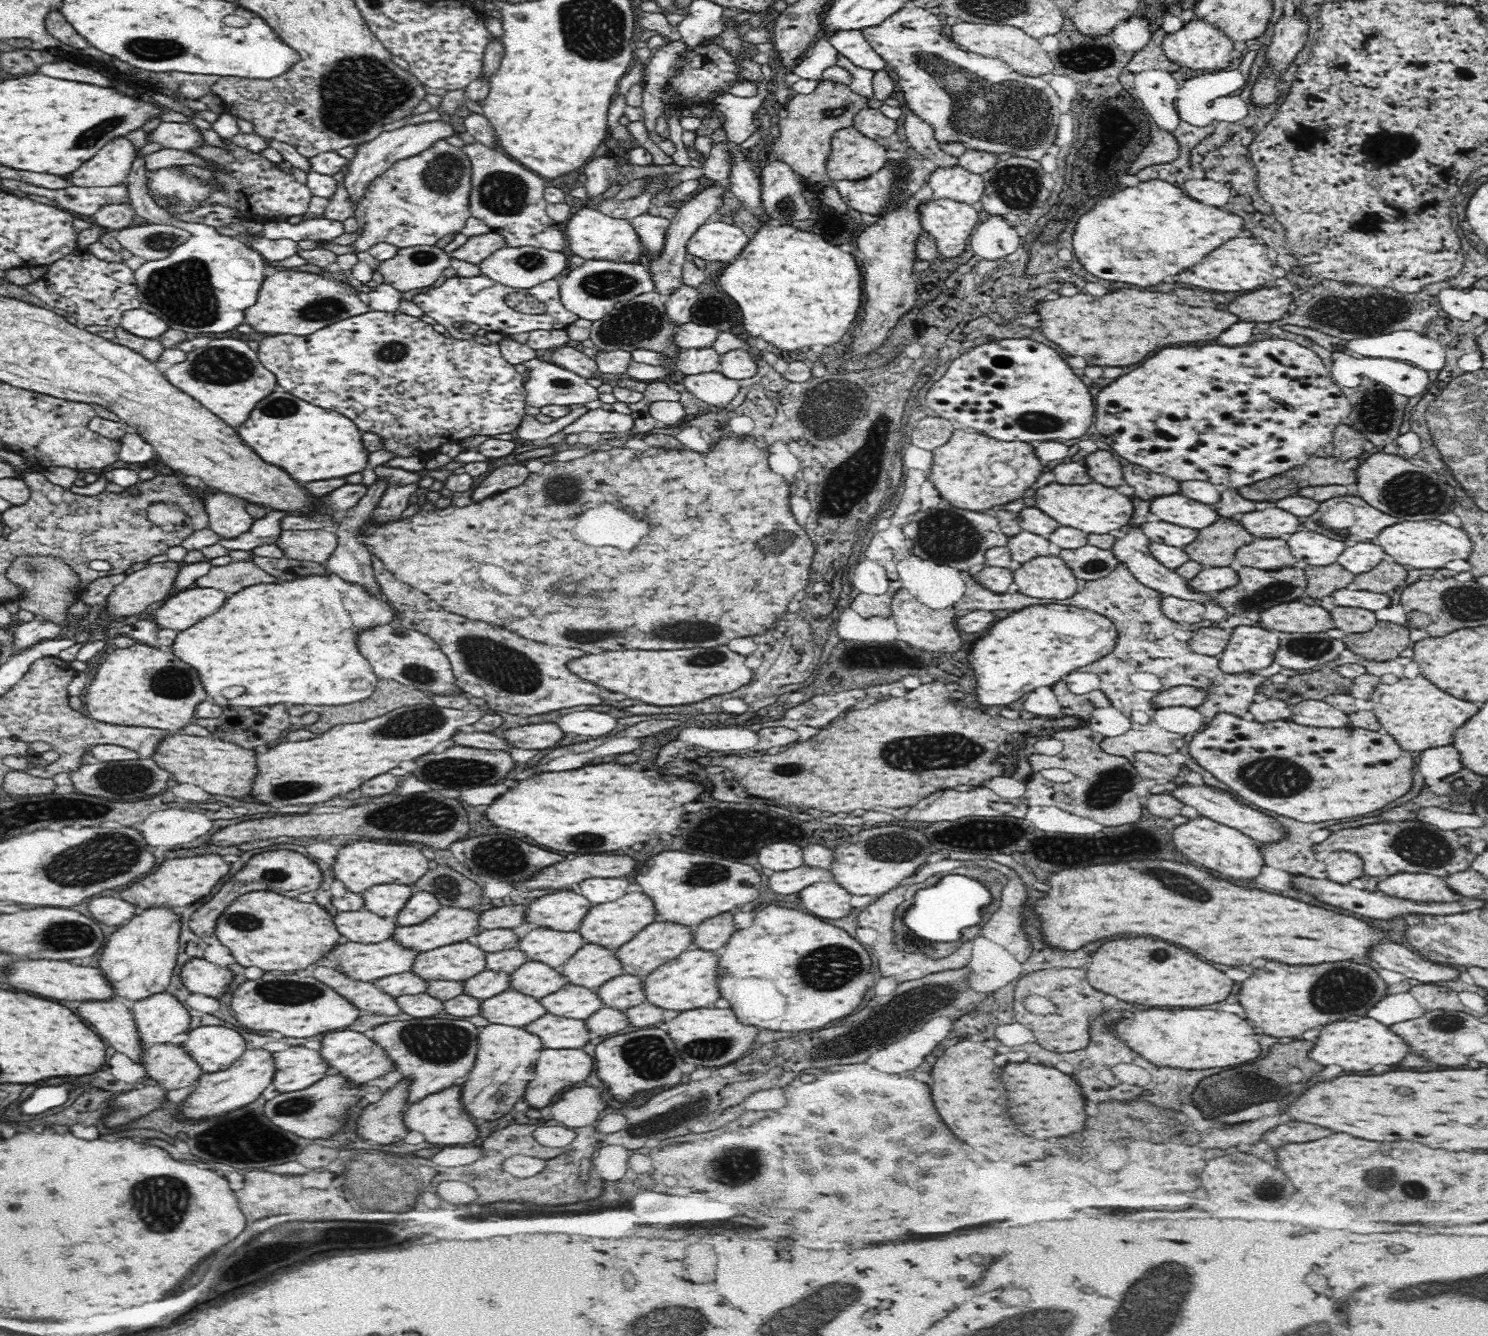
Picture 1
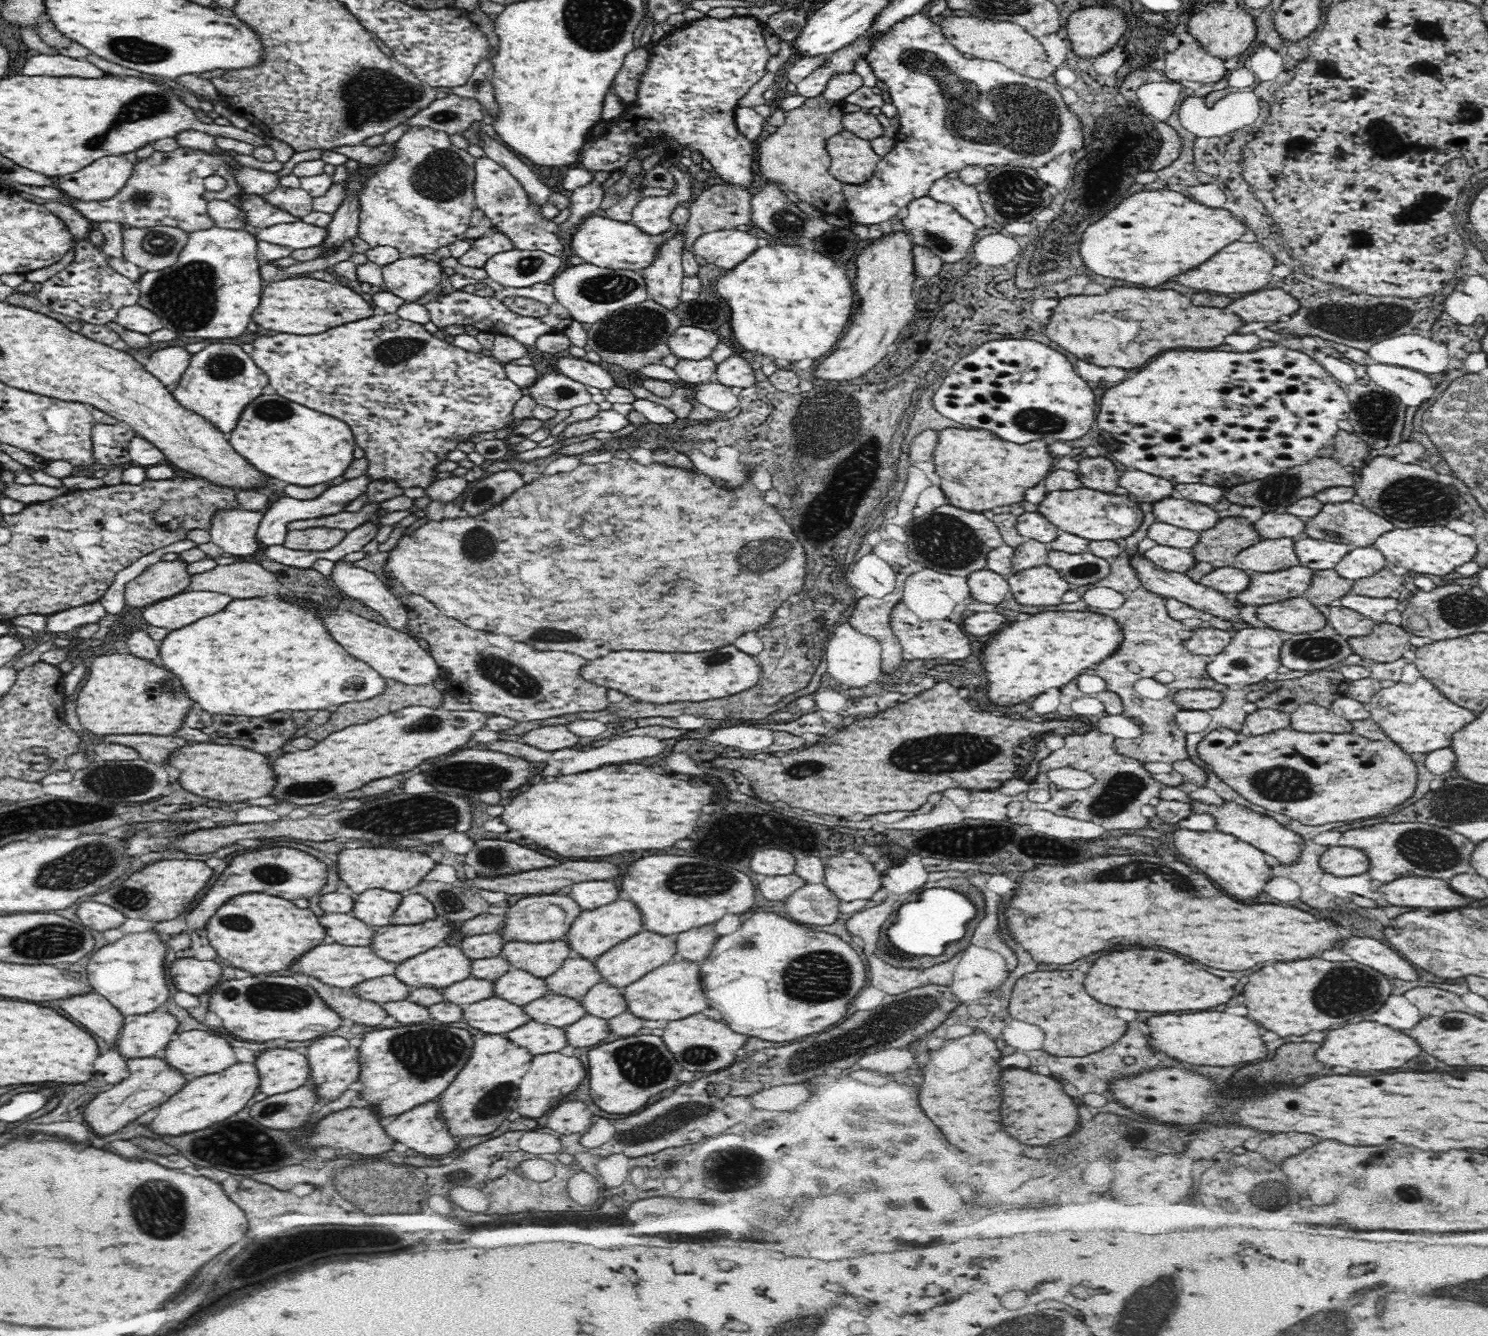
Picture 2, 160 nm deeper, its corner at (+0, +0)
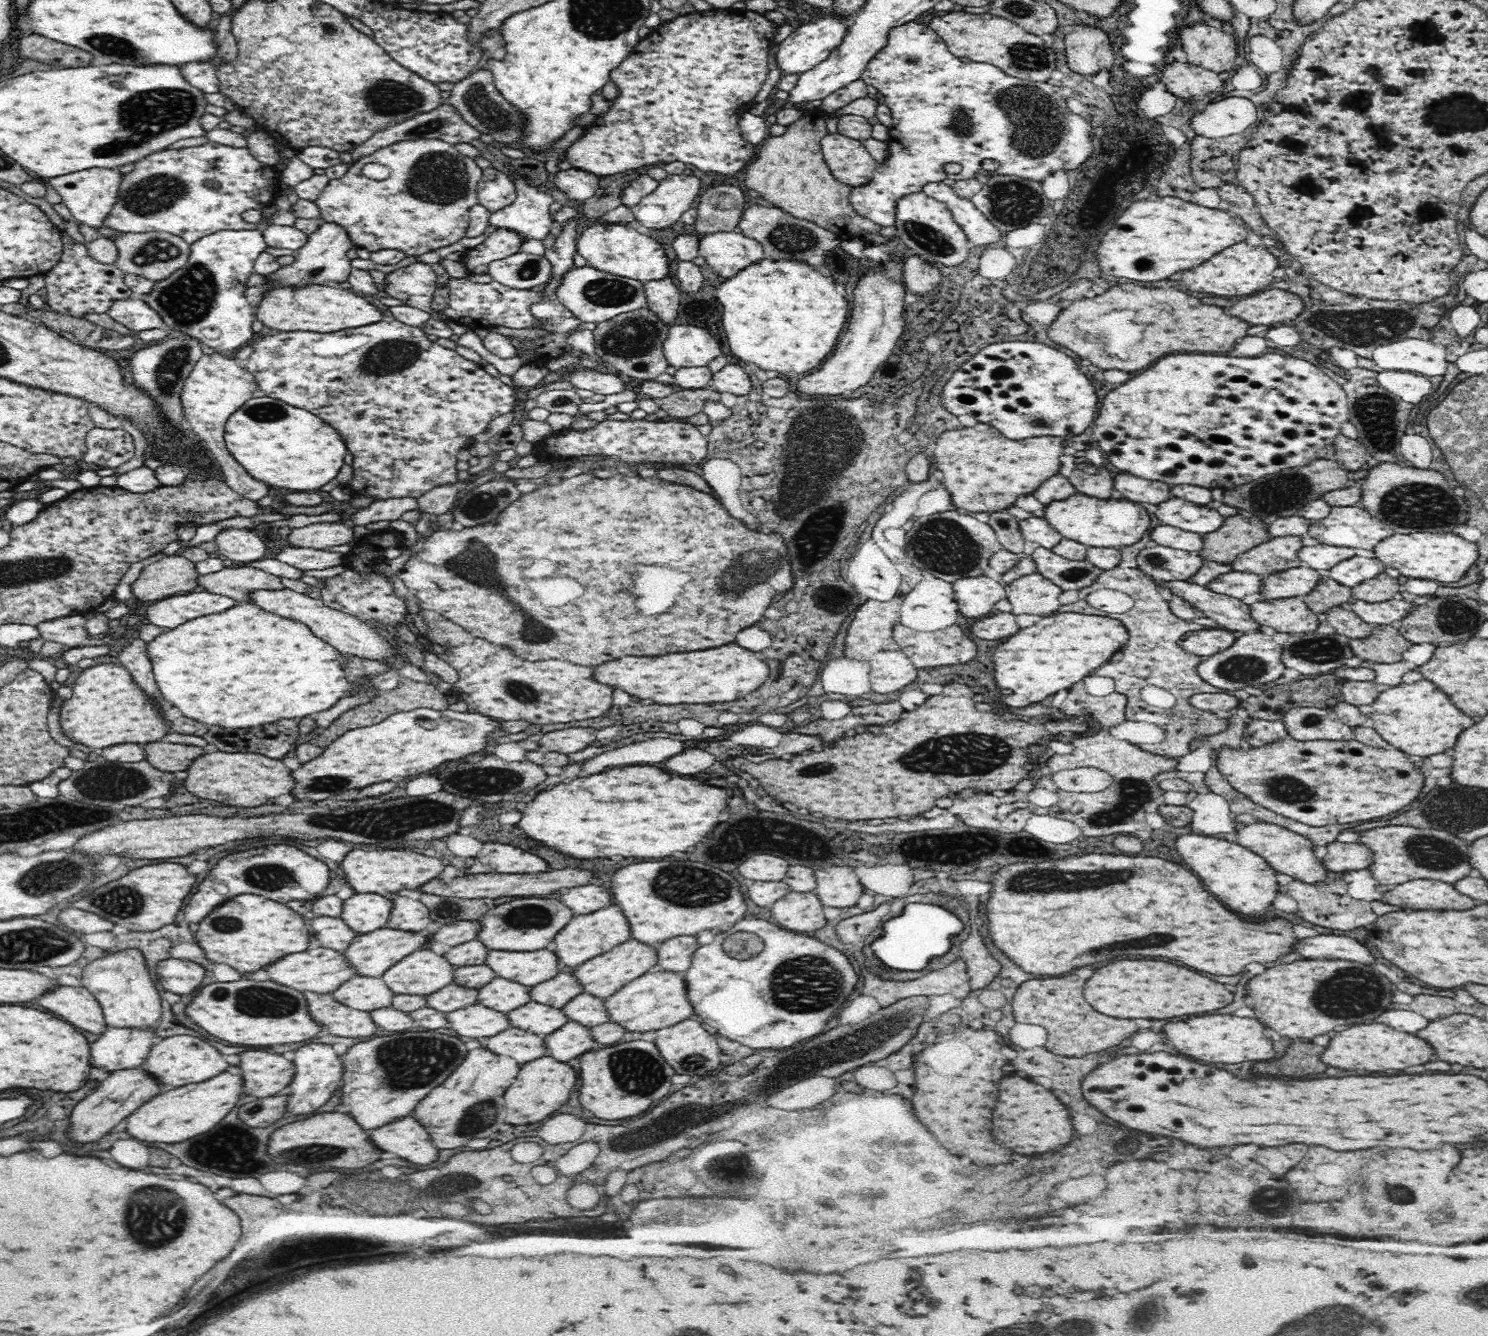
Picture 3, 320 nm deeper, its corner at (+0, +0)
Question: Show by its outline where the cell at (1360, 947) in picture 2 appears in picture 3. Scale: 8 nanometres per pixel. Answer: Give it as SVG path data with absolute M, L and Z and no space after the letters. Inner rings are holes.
M1314 936L1304 938L1298 956L1302 958L1322 958L1322 960L1351 960L1366 965L1374 965L1374 955L1364 944L1348 936Z

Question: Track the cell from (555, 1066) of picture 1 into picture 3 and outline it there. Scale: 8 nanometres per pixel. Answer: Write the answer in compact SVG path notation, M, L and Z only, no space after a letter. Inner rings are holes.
M541 1056L532 1062L524 1063L516 1076L512 1088L504 1092L506 1102L506 1124L520 1126L520 1124L532 1124L532 1122L544 1121L552 1112L556 1112L560 1106L564 1106L570 1098L570 1092L574 1090L578 1074L567 1061L560 1061L556 1057Z

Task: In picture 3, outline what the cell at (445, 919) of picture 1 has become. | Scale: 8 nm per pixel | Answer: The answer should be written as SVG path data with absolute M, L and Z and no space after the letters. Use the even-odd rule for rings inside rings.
M378 928L358 934L350 947L343 950L360 976L381 977L399 960L416 952L428 936L407 929Z

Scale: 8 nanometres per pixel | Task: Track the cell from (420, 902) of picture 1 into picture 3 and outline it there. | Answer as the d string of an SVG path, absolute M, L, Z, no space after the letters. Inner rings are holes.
M399 896L393 902L393 909L386 927L420 932L430 924L430 921L432 920L428 907L423 902Z

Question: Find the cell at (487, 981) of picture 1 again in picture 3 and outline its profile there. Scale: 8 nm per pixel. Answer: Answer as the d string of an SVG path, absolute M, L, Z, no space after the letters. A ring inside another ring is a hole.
M452 982L448 986L426 995L426 1007L438 1012L454 1012L454 1010L476 1004L478 995L479 992L475 988L466 988Z

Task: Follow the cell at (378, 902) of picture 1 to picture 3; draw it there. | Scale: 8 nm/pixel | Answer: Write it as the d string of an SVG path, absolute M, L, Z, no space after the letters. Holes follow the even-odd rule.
M354 893L343 902L340 917L355 932L364 934L387 926L393 902L376 893Z

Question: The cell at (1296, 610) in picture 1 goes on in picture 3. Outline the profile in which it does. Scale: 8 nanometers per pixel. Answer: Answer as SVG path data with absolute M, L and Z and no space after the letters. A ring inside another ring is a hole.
M1301 597L1256 602L1250 606L1250 612L1259 625L1270 626L1276 632L1312 633L1320 624Z

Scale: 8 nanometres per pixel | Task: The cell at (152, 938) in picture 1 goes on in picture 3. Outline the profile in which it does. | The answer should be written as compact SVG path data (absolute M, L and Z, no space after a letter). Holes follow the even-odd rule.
M124 949L122 952L96 959L83 968L82 986L99 1001L106 1017L108 1028L128 1028L155 1025L162 1014L162 1005L156 986L148 972L144 953L138 949Z

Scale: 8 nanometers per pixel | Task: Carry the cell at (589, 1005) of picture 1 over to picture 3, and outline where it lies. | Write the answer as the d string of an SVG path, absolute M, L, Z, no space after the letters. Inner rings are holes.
M530 1001L508 1012L512 1028L527 1029L545 1037L547 1034L558 1030L568 1022L563 1009L556 1009L554 1005L540 1004L539 1001Z

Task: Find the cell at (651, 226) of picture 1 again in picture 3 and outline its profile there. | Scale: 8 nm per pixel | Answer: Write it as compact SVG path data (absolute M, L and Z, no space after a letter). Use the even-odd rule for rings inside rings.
M667 174L654 192L630 209L635 220L651 230L662 231L680 220L682 213L694 207L702 182L697 176Z

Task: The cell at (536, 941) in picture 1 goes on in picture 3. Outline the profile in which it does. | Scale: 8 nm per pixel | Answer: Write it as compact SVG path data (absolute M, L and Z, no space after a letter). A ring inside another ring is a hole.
M496 949L490 951L485 960L496 977L520 981L530 988L557 976L558 962L559 954L546 949L533 952Z

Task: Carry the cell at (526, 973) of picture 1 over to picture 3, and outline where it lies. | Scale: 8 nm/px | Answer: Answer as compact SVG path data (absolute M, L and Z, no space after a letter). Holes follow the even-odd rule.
M494 977L478 989L478 1004L508 1013L531 1001L530 987L510 978Z

